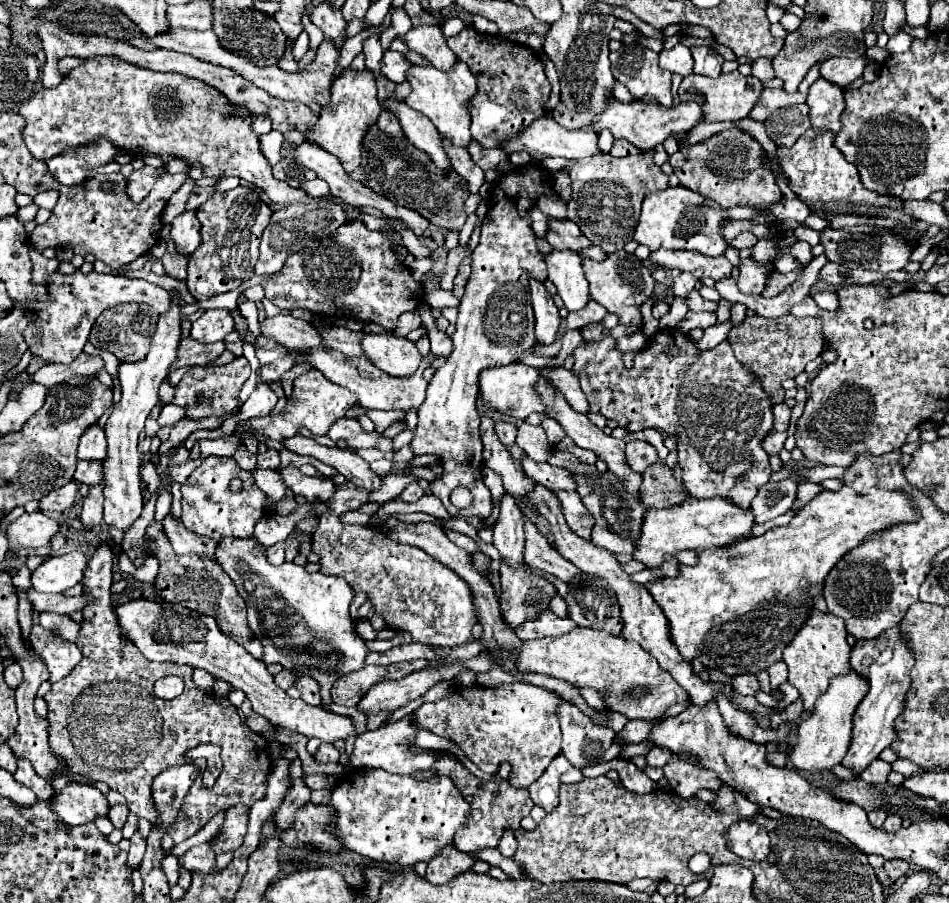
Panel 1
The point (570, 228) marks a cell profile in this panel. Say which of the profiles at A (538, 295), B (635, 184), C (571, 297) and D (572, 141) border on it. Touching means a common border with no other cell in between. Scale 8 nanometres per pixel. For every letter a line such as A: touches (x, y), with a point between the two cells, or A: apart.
A: apart
B: touches (580, 229)
C: touches (567, 249)
D: apart

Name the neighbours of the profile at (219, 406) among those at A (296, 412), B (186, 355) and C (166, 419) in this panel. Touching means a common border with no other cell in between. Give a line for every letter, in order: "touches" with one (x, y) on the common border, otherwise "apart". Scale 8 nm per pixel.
A: apart
B: touches (201, 364)
C: touches (181, 407)

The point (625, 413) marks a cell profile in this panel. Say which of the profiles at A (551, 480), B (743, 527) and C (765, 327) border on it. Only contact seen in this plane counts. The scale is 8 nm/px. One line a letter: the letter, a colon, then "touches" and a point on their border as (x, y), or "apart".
A: apart
B: touches (722, 496)
C: touches (749, 370)

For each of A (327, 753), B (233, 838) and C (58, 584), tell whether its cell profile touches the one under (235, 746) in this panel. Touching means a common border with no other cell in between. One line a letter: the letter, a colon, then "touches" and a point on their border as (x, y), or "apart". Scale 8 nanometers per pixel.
A: apart
B: touches (238, 803)
C: touches (84, 571)

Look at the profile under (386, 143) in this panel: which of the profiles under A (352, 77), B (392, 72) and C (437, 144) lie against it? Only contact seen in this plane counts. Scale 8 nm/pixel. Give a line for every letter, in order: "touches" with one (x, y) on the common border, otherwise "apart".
A: touches (362, 141)
B: apart
C: touches (427, 155)

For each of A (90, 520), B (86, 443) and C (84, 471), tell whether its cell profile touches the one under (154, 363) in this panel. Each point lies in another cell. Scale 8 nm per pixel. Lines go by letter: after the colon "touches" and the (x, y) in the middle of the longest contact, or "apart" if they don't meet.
A: touches (103, 500)
B: touches (105, 444)
C: touches (102, 470)

